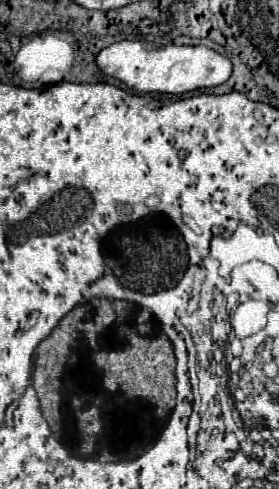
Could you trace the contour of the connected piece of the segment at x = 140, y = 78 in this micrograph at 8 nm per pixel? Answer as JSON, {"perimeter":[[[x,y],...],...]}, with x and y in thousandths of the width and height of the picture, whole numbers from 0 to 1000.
{"perimeter":[[[495,82],[416,86],[358,102],[344,131],[373,151],[437,164],[473,184],[573,192],[659,192],[710,180],[760,180],[810,168],[832,151],[832,127],[738,94],[559,94]]]}

